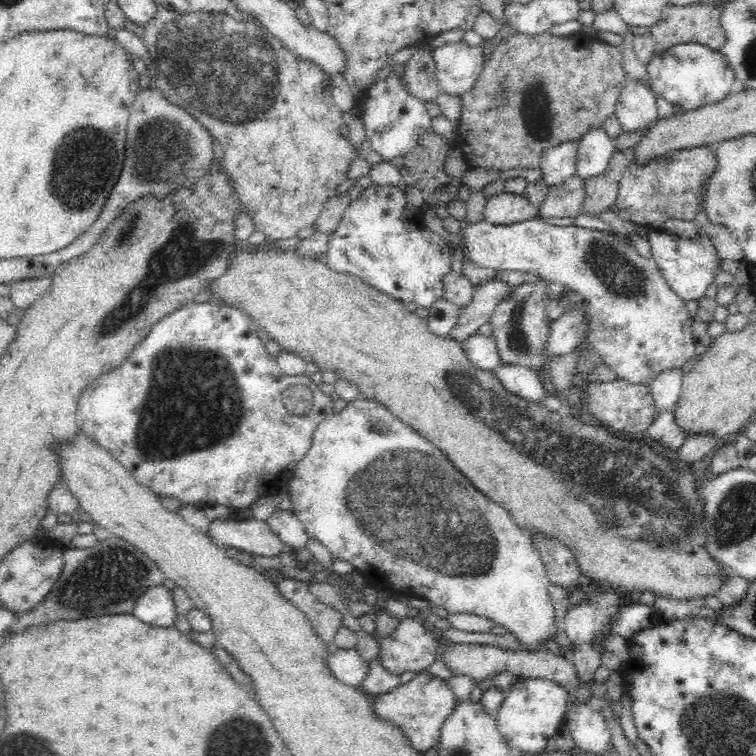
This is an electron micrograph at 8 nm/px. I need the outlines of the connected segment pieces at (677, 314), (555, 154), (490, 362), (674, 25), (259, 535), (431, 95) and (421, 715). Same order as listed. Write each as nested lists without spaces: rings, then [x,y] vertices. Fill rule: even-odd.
[[[538,217],[511,225],[493,225],[484,220],[478,224],[468,222],[462,227],[465,227],[465,250],[468,257],[479,267],[496,271],[532,273],[551,285],[580,294],[588,308],[585,344],[593,350],[599,362],[614,372],[618,380],[649,387],[654,378],[658,378],[662,372],[681,369],[689,358],[699,354],[701,348],[692,335],[693,318],[686,311],[684,302],[664,282],[657,264],[652,258],[642,258],[626,241],[616,238],[613,234],[576,225],[552,226]]]
[[[577,139],[562,142],[542,155],[541,181],[546,186],[558,186],[575,174],[580,143]]]
[[[472,334],[461,343],[466,356],[478,368],[493,371],[501,362],[493,337],[481,334]]]
[[[705,1],[700,4],[692,3],[688,6],[667,5],[662,12],[659,22],[650,27],[648,36],[654,43],[656,57],[671,47],[683,43],[700,44],[712,51],[719,51],[724,46],[724,33],[720,27],[721,9],[715,8],[712,2]]]
[[[255,519],[211,523],[207,536],[223,549],[232,546],[254,556],[278,557],[280,554],[286,554],[288,548],[288,545],[282,543],[280,537],[277,537],[267,523]]]
[[[421,50],[412,56],[404,72],[406,89],[426,103],[434,101],[440,93],[435,66],[432,54]]]
[[[428,671],[418,672],[417,675],[410,681],[399,684],[408,692],[408,696],[414,696],[416,700],[382,700],[384,693],[372,697],[372,705],[374,711],[381,719],[386,719],[390,723],[396,723],[413,745],[413,748],[421,753],[429,752],[434,746],[440,743],[440,732],[442,726],[446,722],[446,718],[456,710],[458,706],[458,698],[447,680],[438,677],[437,675],[429,675],[429,679],[424,678],[428,675]],[[444,682],[446,682],[446,700],[434,700],[440,698],[444,692]]]

